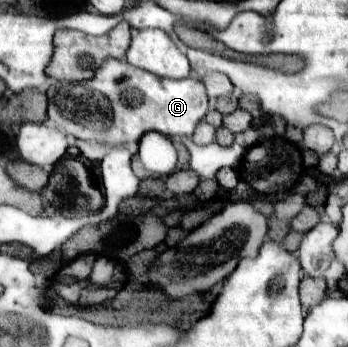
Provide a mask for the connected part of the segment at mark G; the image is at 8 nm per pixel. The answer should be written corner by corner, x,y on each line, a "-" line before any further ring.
124,59
108,61
96,71
94,79
84,83
86,87
104,93
112,103
114,121
110,129
102,131
98,139
110,145
126,145
132,141
140,141
142,135
148,131
158,131
166,137
192,137
196,125
204,119
208,111
208,95
204,83
198,77
166,79
132,67

